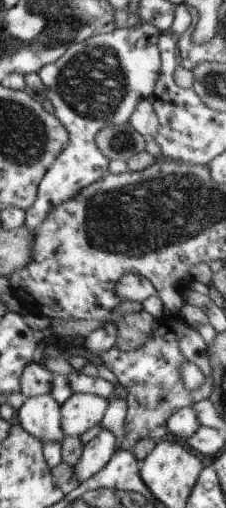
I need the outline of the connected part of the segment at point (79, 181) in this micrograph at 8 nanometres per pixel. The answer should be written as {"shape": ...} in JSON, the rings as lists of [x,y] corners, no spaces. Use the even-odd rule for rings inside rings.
{"shape":[[[138,22],[136,27],[116,28],[105,34],[94,34],[81,42],[72,43],[68,49],[54,61],[44,65],[37,73],[45,89],[45,97],[50,101],[55,118],[62,124],[68,134],[67,144],[44,172],[37,186],[36,199],[25,212],[23,227],[30,233],[45,221],[51,207],[57,206],[77,191],[104,176],[109,160],[106,159],[95,144],[95,135],[107,125],[121,124],[129,121],[134,106],[140,100],[150,99],[159,76],[161,61],[157,41],[162,30],[152,22]]]}

